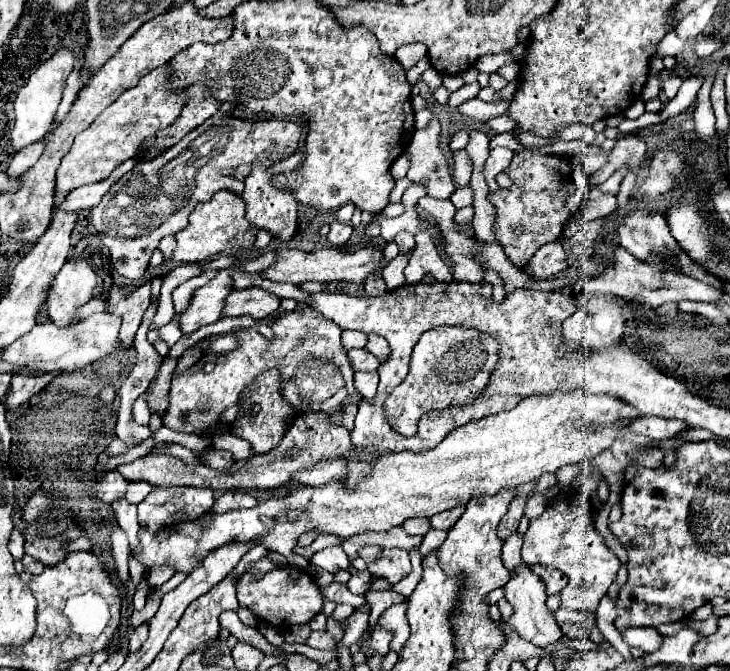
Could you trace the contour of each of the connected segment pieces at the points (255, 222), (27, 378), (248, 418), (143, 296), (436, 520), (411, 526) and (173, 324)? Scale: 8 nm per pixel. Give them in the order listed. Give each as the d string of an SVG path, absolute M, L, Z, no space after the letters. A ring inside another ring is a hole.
M252 164L252 174L244 180L246 188L242 192L242 200L246 204L246 220L254 228L266 230L282 242L290 242L296 232L296 226L298 226L298 220L296 220L298 204L294 202L294 196L290 192L280 192L280 190L272 188L270 180L272 180L272 174L268 172L268 168L262 168L260 164Z
M54 370L42 376L32 376L26 372L18 372L12 378L12 390L6 398L2 398L4 406L10 410L16 410L22 402L26 402L28 398L32 398L36 392L40 392L50 380L54 380L58 374L62 374L62 370Z
M274 370L260 374L256 378L256 384L252 382L248 388L244 388L244 392L240 394L238 406L240 406L240 412L232 424L232 430L238 438L244 438L250 442L252 454L266 454L270 448L274 448L282 440L282 436L286 432L286 418L292 412L292 408L286 404L286 400L280 394L280 376L276 376ZM254 404L260 406L260 412L256 416L252 412Z
M142 282L140 288L136 288L136 292L132 292L132 296L122 296L120 288L122 288L120 284L112 286L110 296L108 296L108 312L122 318L118 340L124 346L124 350L128 350L128 348L132 348L136 330L150 304L150 284Z
M454 508L452 512L436 514L436 516L432 516L432 518L430 518L432 528L436 528L436 530L450 530L450 528L458 522L458 518L460 518L462 514L464 514L464 508Z
M427 517L409 518L401 527L412 536L424 536L431 529L431 525Z
M176 313L172 321L158 330L160 338L163 339L169 347L172 347L182 336L180 327L178 326L178 316L179 314Z

